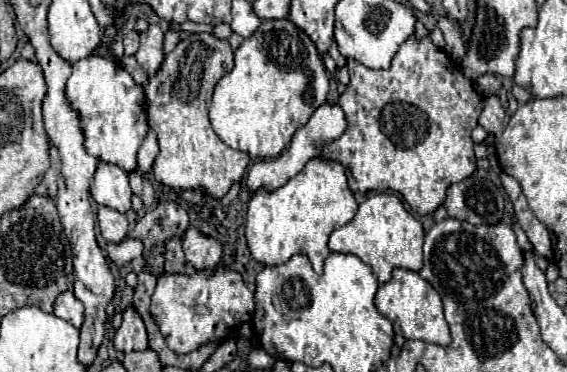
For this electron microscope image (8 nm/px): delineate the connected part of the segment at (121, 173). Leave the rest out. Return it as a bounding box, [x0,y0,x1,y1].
[90,163,132,213]

